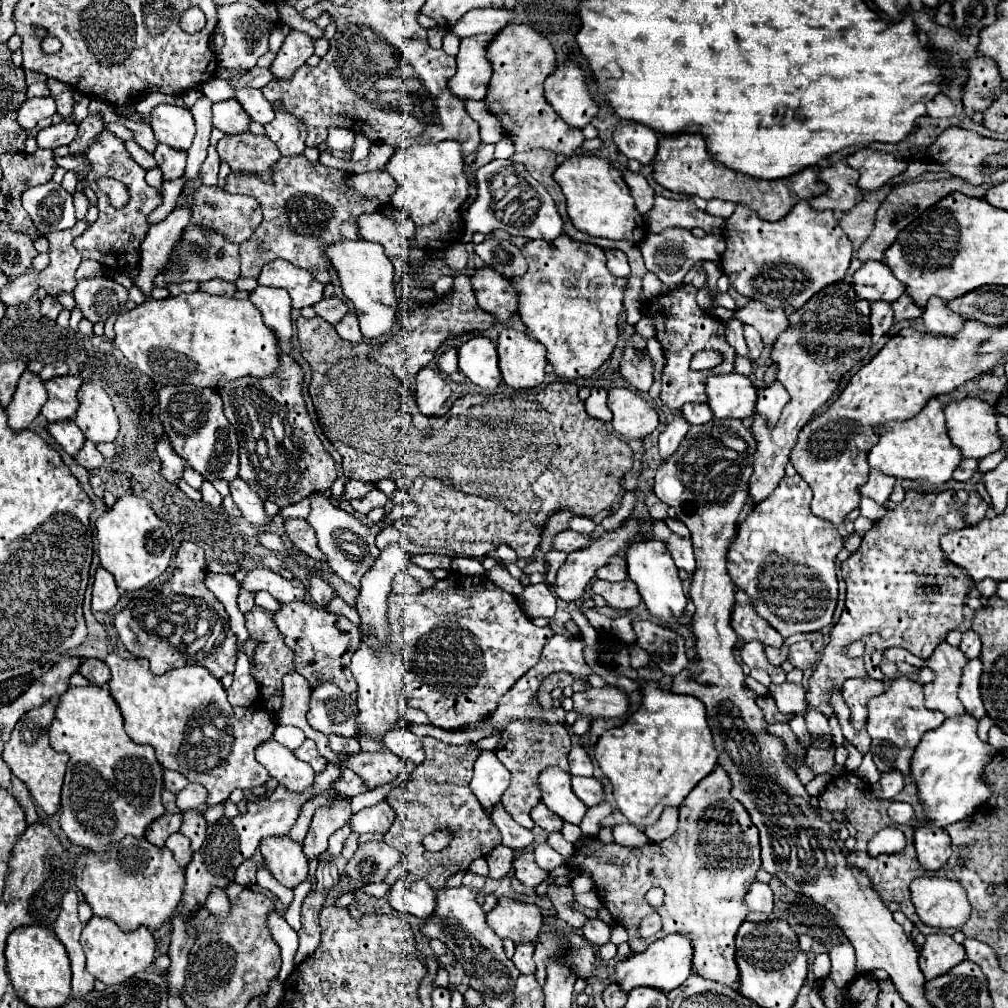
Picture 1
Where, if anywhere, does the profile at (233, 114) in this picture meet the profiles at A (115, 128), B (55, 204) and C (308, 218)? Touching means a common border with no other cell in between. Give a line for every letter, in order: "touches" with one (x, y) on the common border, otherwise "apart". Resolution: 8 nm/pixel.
A: apart
B: apart
C: apart

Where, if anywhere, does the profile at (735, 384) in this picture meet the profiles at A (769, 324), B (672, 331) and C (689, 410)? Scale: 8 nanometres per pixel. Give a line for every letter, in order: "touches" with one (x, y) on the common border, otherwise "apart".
A: apart
B: touches (709, 377)
C: touches (710, 409)

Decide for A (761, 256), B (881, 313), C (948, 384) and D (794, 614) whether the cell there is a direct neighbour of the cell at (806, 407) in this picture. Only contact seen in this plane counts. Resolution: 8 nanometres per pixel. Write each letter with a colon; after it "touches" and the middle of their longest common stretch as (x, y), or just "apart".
A: touches (816, 293)
B: touches (869, 325)
C: touches (798, 437)
D: touches (770, 492)

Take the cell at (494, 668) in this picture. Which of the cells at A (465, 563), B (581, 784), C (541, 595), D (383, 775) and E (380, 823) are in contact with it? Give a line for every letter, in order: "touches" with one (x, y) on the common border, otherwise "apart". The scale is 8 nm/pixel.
A: touches (468, 575)
B: apart
C: touches (523, 609)
D: apart
E: apart

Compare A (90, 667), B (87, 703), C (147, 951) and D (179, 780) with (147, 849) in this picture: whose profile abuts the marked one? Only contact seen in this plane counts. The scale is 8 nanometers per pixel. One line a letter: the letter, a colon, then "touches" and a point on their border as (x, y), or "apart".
A: apart
B: touches (116, 844)
C: touches (120, 927)
D: apart

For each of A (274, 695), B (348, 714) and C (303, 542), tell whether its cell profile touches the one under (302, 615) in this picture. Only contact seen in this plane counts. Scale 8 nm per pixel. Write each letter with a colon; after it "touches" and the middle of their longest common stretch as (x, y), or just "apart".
A: touches (284, 641)
B: touches (335, 685)
C: apart

